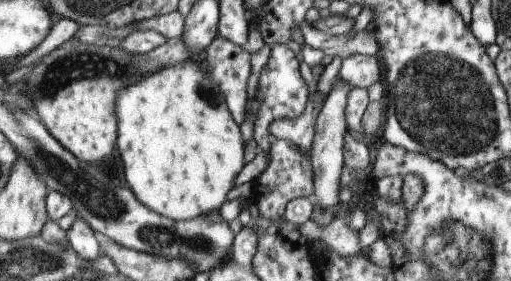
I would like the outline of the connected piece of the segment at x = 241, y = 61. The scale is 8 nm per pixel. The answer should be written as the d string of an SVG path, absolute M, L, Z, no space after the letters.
M217 35L206 49L207 75L219 85L225 103L239 126L244 122L248 104L251 57L246 47Z

